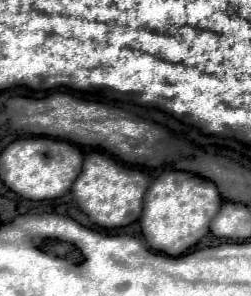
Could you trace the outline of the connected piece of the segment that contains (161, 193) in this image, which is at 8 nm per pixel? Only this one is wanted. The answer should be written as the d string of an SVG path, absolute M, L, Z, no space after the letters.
M163 171L159 177L155 177L145 195L141 215L143 237L153 251L169 256L186 254L209 233L209 223L217 215L221 203L223 199L219 195L219 189L209 179L187 171Z

